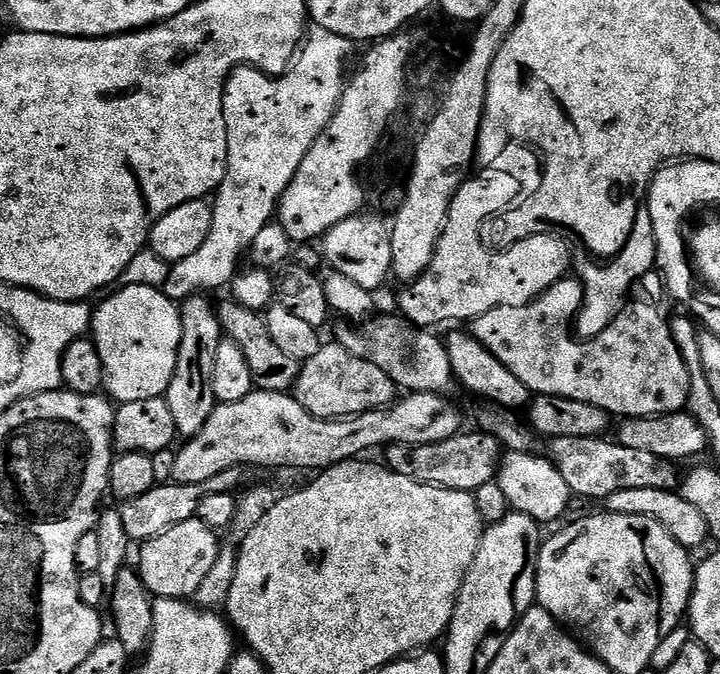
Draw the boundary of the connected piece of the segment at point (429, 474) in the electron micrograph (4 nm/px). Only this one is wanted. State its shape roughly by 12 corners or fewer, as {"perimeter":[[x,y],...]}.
{"perimeter":[[464,430],[437,444],[390,444],[392,472],[475,493],[495,481],[502,446]]}

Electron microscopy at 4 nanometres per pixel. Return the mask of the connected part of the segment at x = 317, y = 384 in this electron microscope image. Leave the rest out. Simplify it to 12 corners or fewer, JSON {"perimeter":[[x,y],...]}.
{"perimeter":[[335,342],[303,361],[296,401],[340,420],[397,399],[374,362]]}

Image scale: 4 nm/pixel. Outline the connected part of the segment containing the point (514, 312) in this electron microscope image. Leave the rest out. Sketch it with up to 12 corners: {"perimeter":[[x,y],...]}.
{"perimeter":[[656,270],[602,335],[565,278],[470,331],[529,393],[616,418],[687,409]]}

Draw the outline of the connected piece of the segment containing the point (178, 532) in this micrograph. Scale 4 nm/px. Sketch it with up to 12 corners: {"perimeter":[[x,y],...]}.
{"perimeter":[[193,518],[143,541],[138,573],[165,600],[195,597],[222,544]]}

